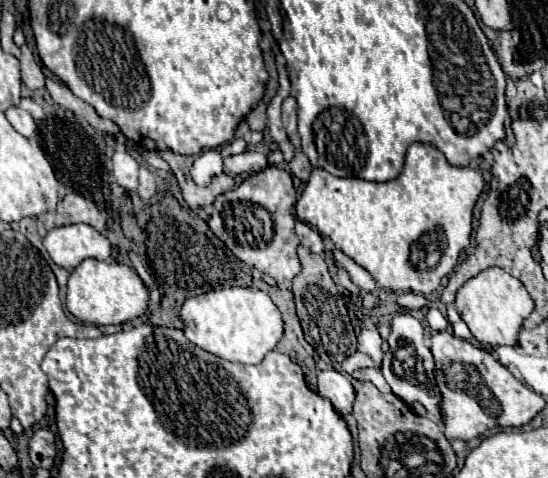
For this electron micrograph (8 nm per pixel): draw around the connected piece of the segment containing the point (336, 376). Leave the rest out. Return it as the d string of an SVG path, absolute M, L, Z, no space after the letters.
M333 368L319 372L319 396L329 400L341 416L345 416L353 410L355 390L353 390L349 378Z

